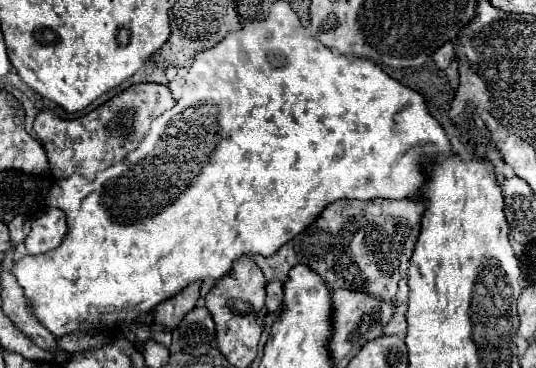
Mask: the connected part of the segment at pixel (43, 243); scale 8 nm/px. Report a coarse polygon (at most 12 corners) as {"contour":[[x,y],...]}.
{"contour":[[47,209],[25,239],[29,255],[55,249],[65,237],[65,213]]}

